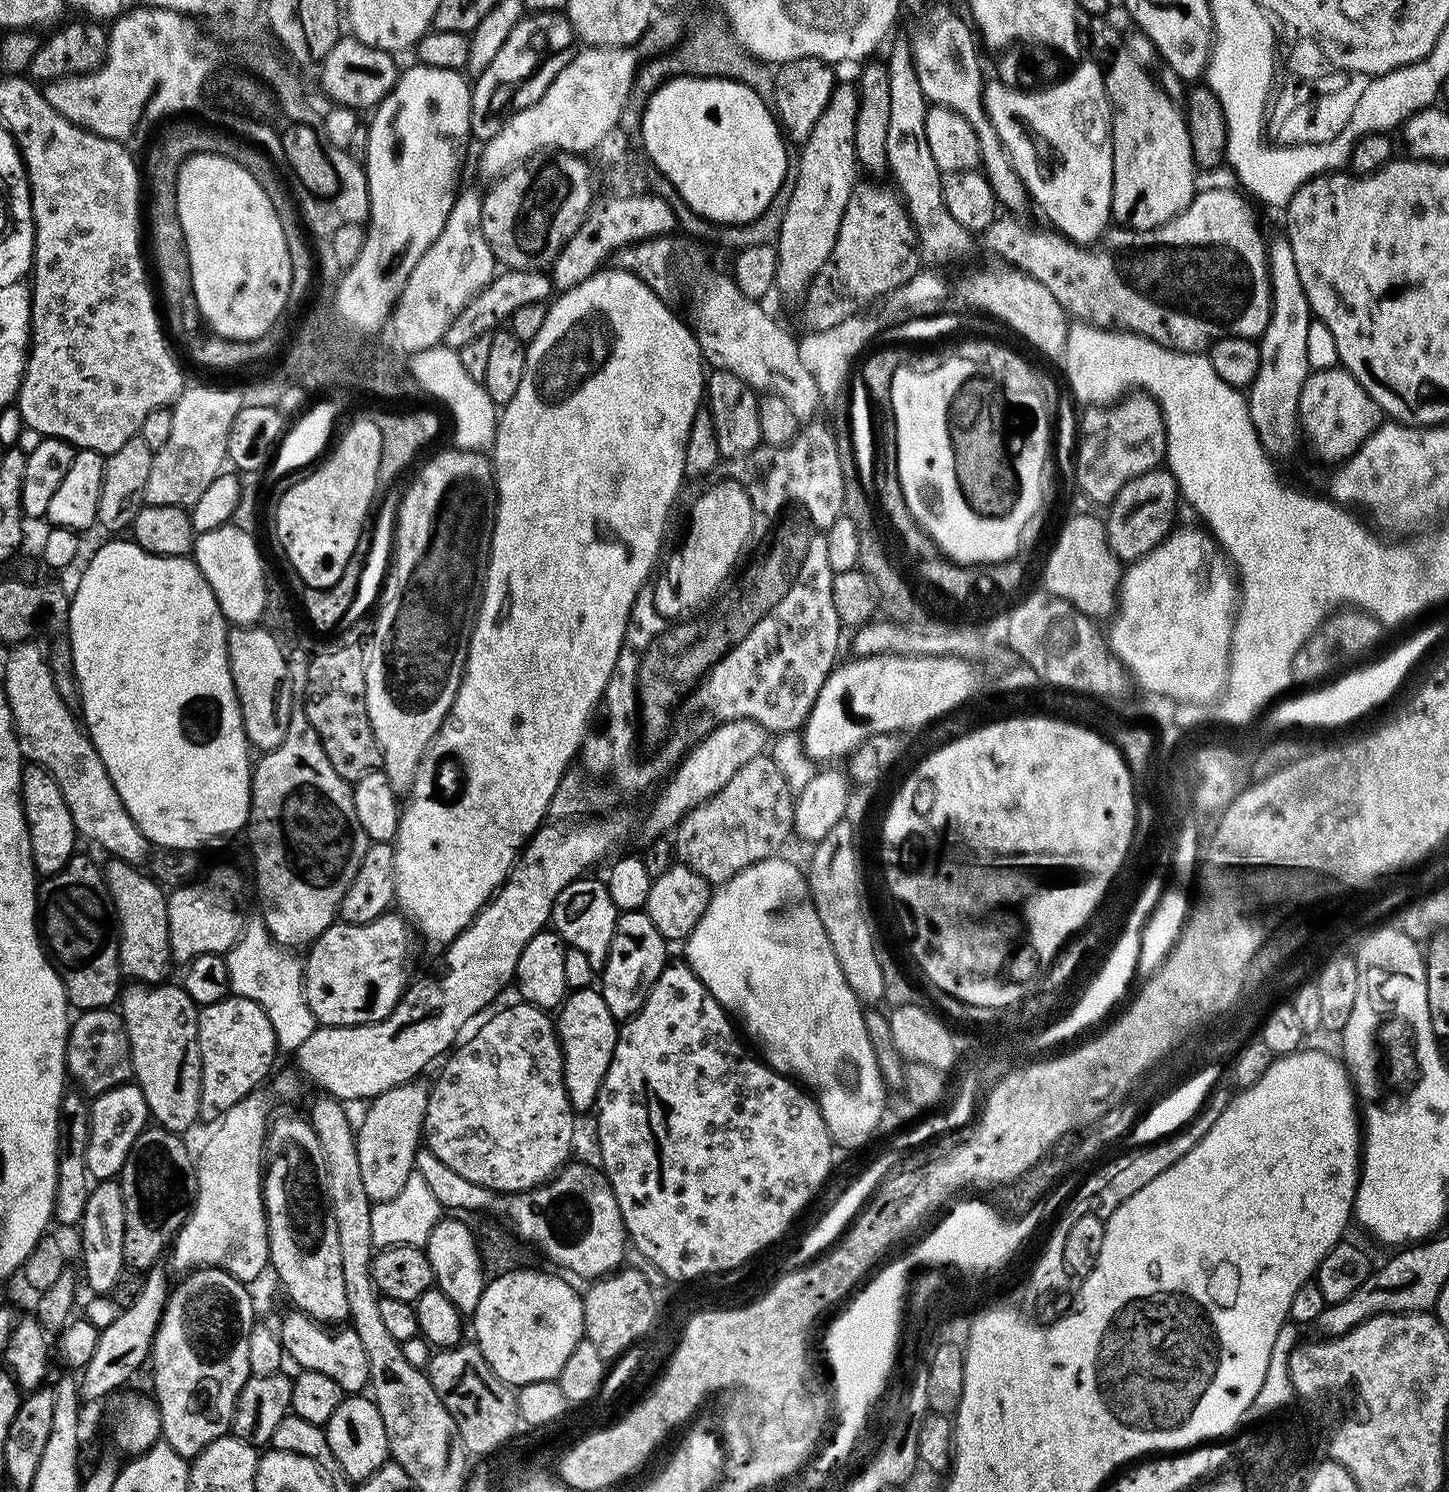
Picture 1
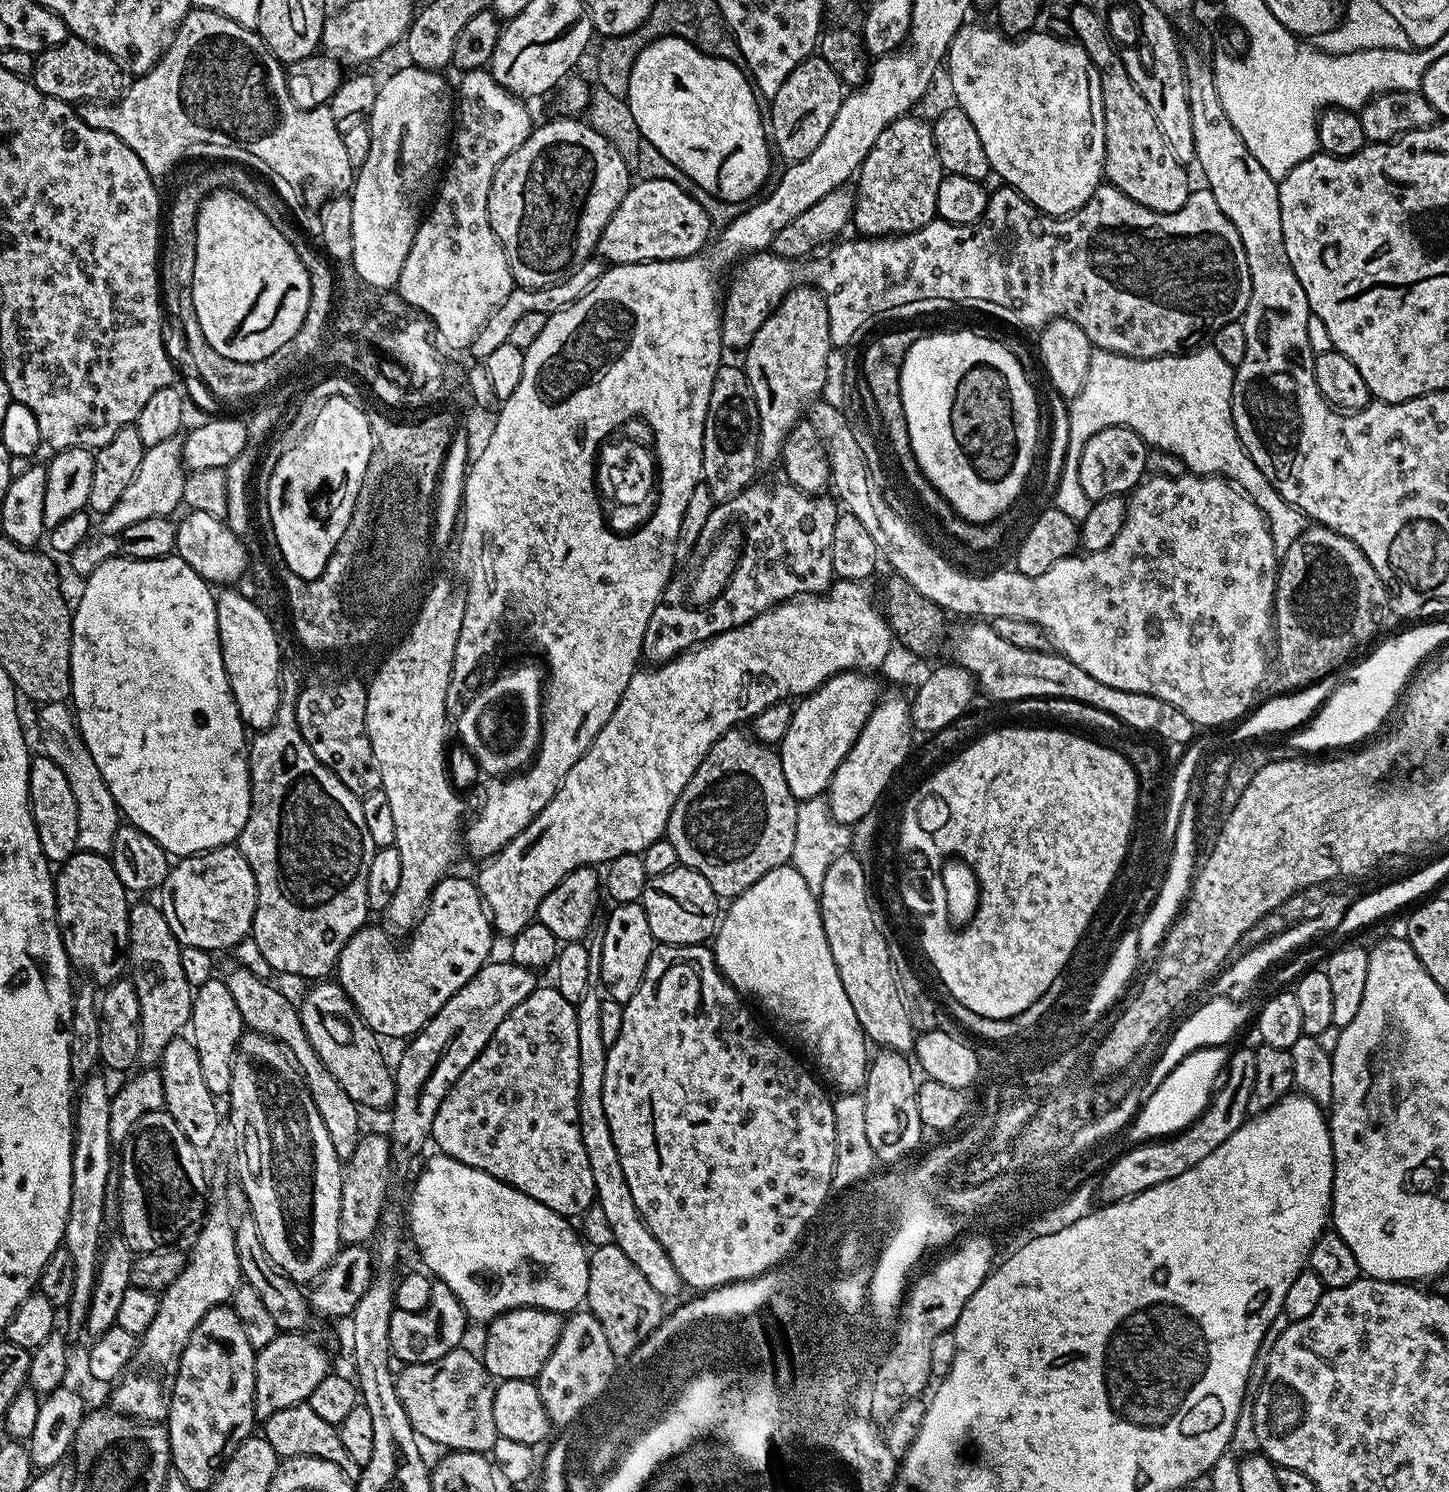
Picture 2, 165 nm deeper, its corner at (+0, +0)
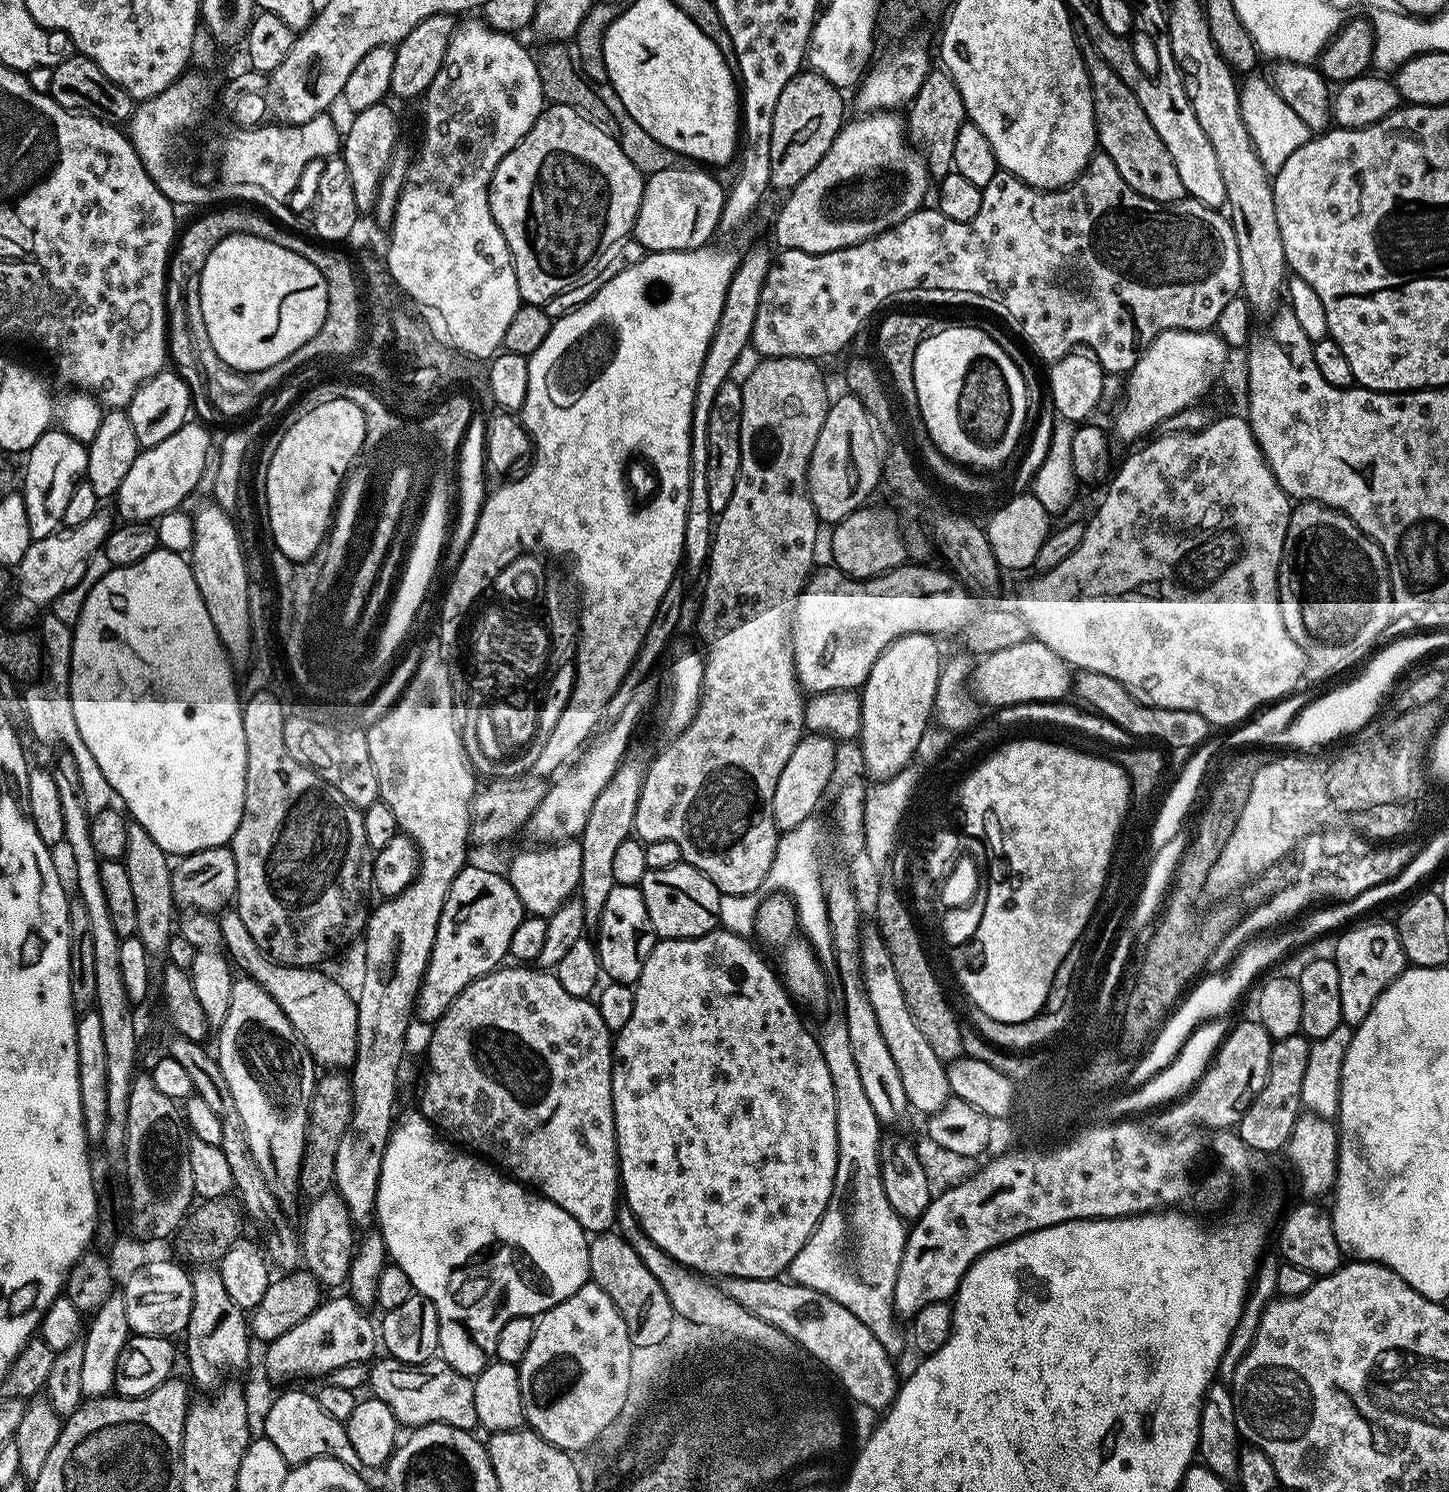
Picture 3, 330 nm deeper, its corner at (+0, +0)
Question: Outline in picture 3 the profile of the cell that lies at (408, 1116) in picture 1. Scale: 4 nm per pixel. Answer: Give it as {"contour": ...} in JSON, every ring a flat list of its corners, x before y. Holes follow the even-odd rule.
{"contour":[[331,1190,313,1199,304,1212,304,1229,300,1228,300,1254,303,1267,325,1289,336,1288,345,1283,352,1265,352,1253,358,1242,357,1233,352,1233,354,1221,348,1213,346,1202,337,1192]]}

